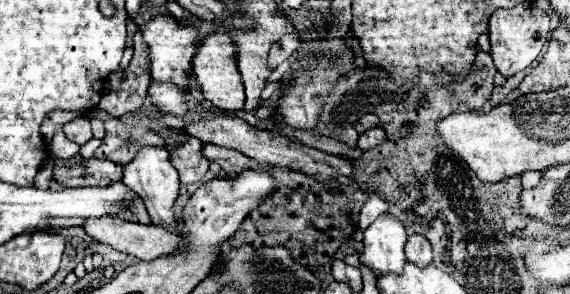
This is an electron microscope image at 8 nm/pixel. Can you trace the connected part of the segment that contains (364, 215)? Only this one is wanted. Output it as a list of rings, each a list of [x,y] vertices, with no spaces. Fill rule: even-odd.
[[[368,192],[368,200],[366,206],[360,212],[360,224],[358,228],[364,232],[380,214],[384,214],[388,210],[388,204],[384,198],[380,198],[376,192]]]

